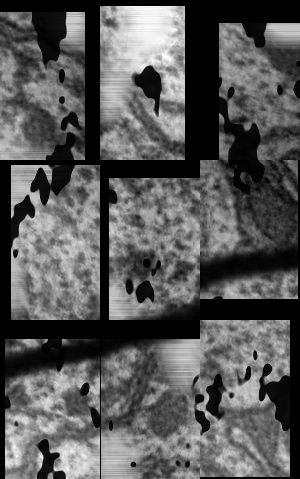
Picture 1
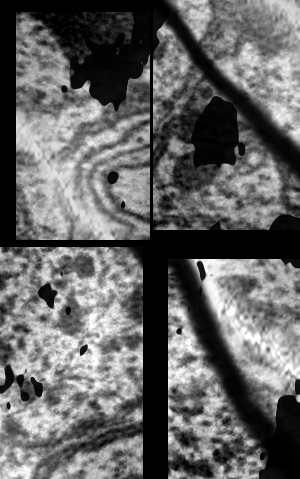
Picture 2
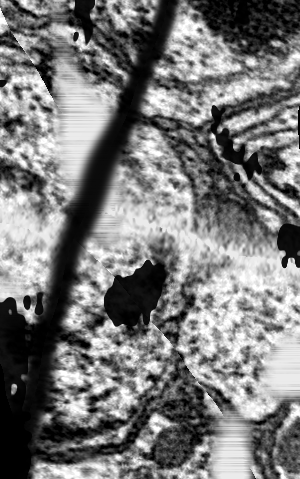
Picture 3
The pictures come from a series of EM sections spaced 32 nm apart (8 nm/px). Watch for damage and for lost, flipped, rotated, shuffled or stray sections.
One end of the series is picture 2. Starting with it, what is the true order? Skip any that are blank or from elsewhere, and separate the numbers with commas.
2, 3, 1

